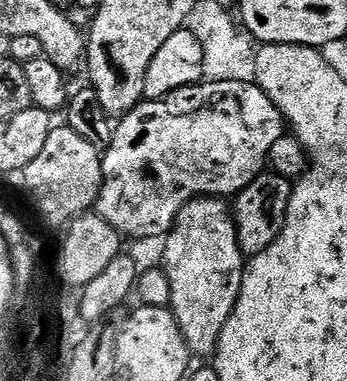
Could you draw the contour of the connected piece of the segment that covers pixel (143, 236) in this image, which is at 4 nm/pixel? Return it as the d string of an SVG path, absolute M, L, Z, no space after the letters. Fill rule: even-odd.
M202 80L196 85L188 85L179 91L171 91L166 97L160 97L158 101L142 100L141 104L135 106L130 113L125 114L116 122L109 148L104 150L101 158L103 183L97 196L95 211L104 221L111 223L111 227L115 227L115 231L119 231L122 238L138 237L141 241L147 240L148 237L164 238L177 222L179 211L183 211L183 207L188 201L193 201L196 197L233 199L237 194L242 193L255 178L261 176L266 168L271 147L275 147L275 143L279 143L279 139L286 136L286 133L287 122L284 115L271 103L271 99L267 99L267 95L254 82L207 82Z

